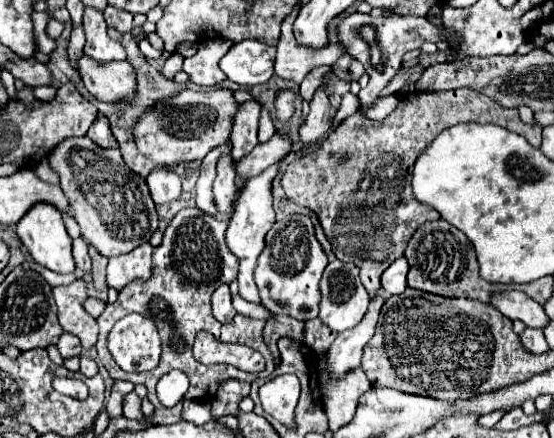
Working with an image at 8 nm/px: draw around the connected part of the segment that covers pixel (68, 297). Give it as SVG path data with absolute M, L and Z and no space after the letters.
M85 279L53 287L53 297L59 309L57 315L63 331L77 335L81 339L83 349L93 349L97 345L99 329L97 329L97 319L91 317L83 307L85 299L89 297Z

